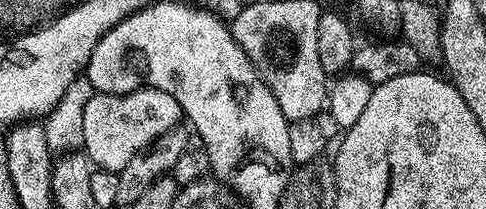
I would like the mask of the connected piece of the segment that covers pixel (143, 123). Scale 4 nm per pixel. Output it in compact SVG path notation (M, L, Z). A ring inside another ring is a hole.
M146 84L127 94L95 92L88 98L83 109L81 150L87 155L92 167L118 172L125 168L131 157L164 132L174 129L180 120L181 111L177 100L173 100L169 92L161 92Z

